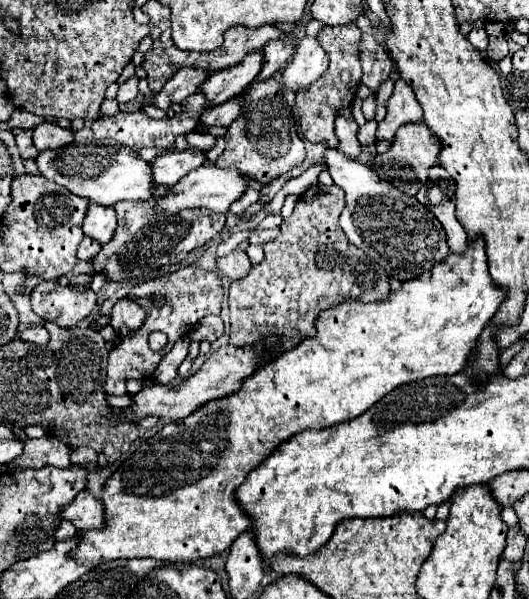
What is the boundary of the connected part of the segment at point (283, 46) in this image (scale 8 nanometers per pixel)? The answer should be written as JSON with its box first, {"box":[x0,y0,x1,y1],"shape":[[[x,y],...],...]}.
{"box":[253,35,295,83],"shape":[[[285,35],[279,41],[271,41],[269,45],[265,45],[263,49],[263,67],[259,71],[259,75],[255,77],[253,83],[257,81],[265,81],[269,77],[273,77],[275,73],[279,73],[287,61],[293,55],[293,47],[295,47],[295,37],[293,35]]]}

